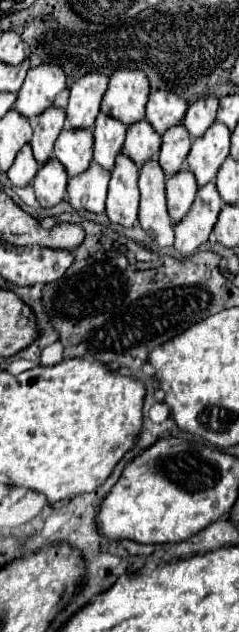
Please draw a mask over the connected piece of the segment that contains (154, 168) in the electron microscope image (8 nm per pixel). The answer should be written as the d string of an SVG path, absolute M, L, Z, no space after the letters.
M151 159L139 173L139 223L145 231L151 231L161 247L173 245L173 227L165 203L165 173L157 159Z

